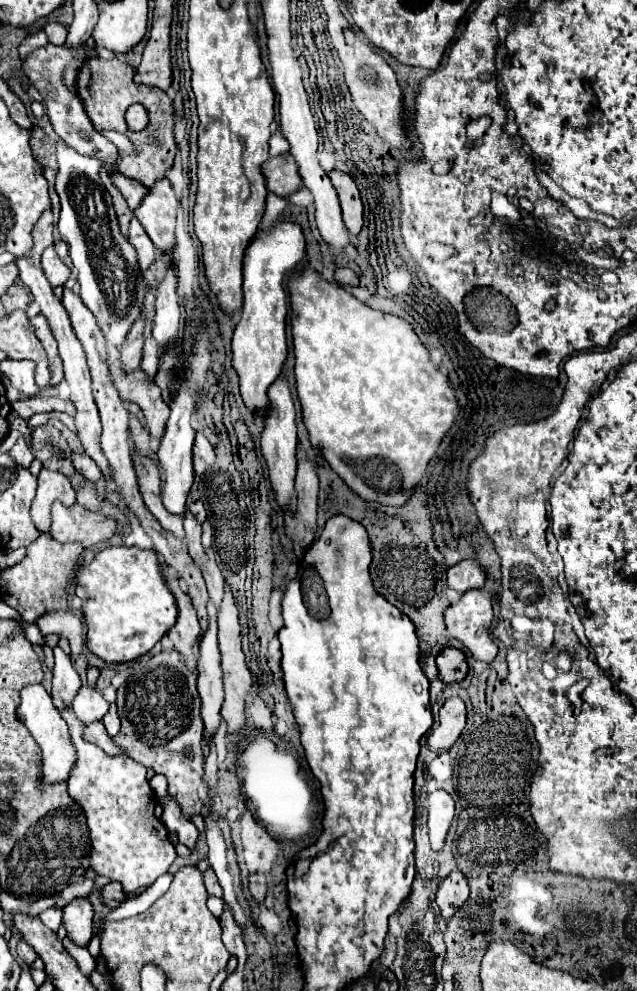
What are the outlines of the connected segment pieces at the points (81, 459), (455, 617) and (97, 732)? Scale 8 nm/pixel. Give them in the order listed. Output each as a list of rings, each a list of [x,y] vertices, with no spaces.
[[[74,453],[72,455],[72,459],[74,459],[74,467],[90,481],[90,483],[96,483],[100,477],[102,477],[102,473],[100,473],[100,469],[98,469],[98,465],[90,459],[90,457],[86,457],[86,455],[78,455],[78,453]]]
[[[482,589],[464,593],[458,603],[444,611],[448,633],[482,663],[490,663],[498,653],[498,647],[490,637],[492,617],[492,597]]]
[[[102,721],[84,725],[84,737],[88,737],[88,741],[92,741],[94,745],[98,745],[102,751],[106,751],[110,755],[124,755],[124,751],[120,747],[116,747],[114,741],[108,737]]]

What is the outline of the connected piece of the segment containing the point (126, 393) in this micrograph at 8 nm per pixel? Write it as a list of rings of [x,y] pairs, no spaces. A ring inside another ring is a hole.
[[[110,363],[110,373],[114,379],[114,387],[118,389],[124,401],[134,401],[142,407],[144,417],[148,421],[148,433],[152,439],[160,441],[164,435],[164,425],[168,421],[168,403],[162,399],[160,389],[154,383],[146,381],[144,371],[134,371],[130,375],[122,375],[120,363]]]

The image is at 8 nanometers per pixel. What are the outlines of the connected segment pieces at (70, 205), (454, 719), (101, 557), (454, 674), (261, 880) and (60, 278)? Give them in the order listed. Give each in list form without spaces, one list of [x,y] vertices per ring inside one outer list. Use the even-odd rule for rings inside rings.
[[[60,139],[56,141],[56,157],[60,165],[56,193],[60,195],[62,203],[58,229],[62,239],[68,243],[70,257],[78,269],[82,303],[94,313],[98,327],[106,337],[108,349],[118,349],[124,343],[124,337],[130,331],[134,319],[140,317],[148,285],[142,277],[132,245],[120,233],[112,197],[106,193],[98,177],[100,167],[106,163],[76,153],[76,149],[64,145]]]
[[[452,697],[448,699],[442,707],[440,707],[440,725],[438,729],[434,729],[428,739],[426,745],[430,751],[448,751],[456,739],[460,737],[462,729],[466,725],[466,705],[462,699]]]
[[[106,547],[76,573],[76,595],[82,599],[86,621],[86,647],[106,663],[126,663],[148,653],[176,623],[174,595],[160,577],[154,551],[138,547]]]
[[[446,647],[440,651],[440,655],[436,657],[436,667],[438,667],[438,679],[442,683],[458,683],[468,673],[464,653],[454,647]]]
[[[260,873],[250,875],[250,879],[248,879],[248,889],[250,889],[250,895],[252,895],[258,903],[262,903],[264,897],[266,897],[266,877],[260,875]]]
[[[48,247],[42,255],[42,269],[46,273],[46,279],[50,281],[52,287],[62,287],[68,277],[70,277],[70,267],[62,263],[62,259],[58,259],[54,247]]]

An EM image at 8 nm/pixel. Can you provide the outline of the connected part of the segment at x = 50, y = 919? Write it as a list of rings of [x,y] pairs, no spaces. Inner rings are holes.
[[[46,909],[40,913],[39,918],[52,931],[58,931],[58,927],[62,925],[62,911],[60,909]]]

